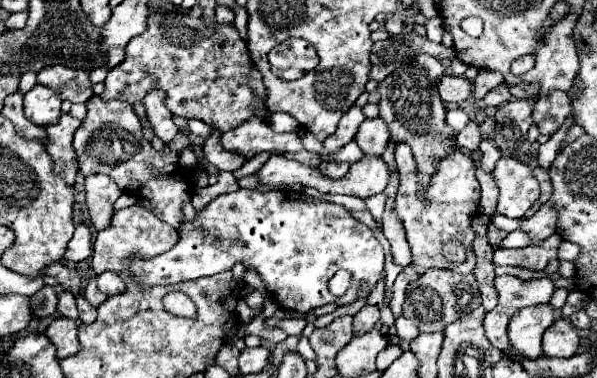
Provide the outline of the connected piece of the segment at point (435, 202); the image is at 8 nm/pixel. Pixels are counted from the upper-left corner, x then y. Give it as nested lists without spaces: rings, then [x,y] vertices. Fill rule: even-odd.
[[[399,143],[395,149],[395,161],[397,161],[399,177],[401,177],[399,193],[395,199],[395,213],[403,219],[403,225],[407,231],[407,241],[409,241],[411,253],[413,253],[415,271],[419,275],[423,275],[427,269],[451,269],[455,273],[471,273],[475,269],[475,253],[473,253],[475,231],[473,231],[471,223],[477,213],[479,193],[481,193],[479,181],[475,177],[473,157],[469,153],[453,153],[439,163],[437,175],[433,177],[433,181],[427,189],[429,203],[421,203],[417,199],[417,173],[415,173],[415,161],[413,161],[411,147],[405,143]],[[453,239],[461,241],[467,249],[467,261],[461,265],[449,263],[441,253],[441,247]]]

